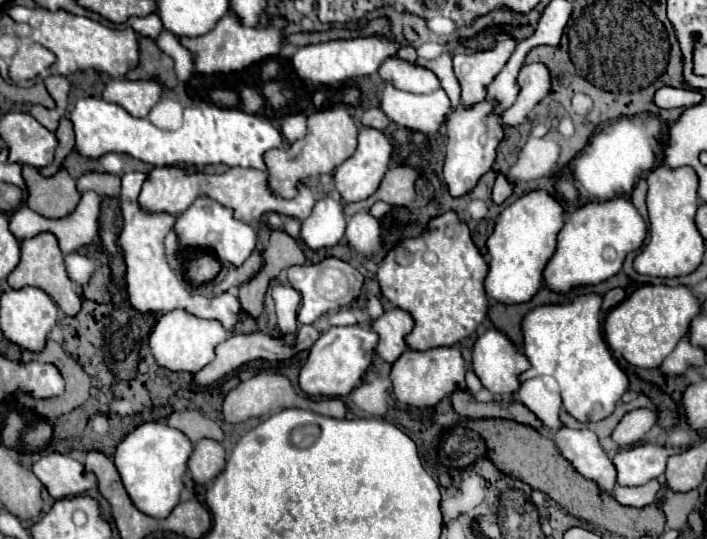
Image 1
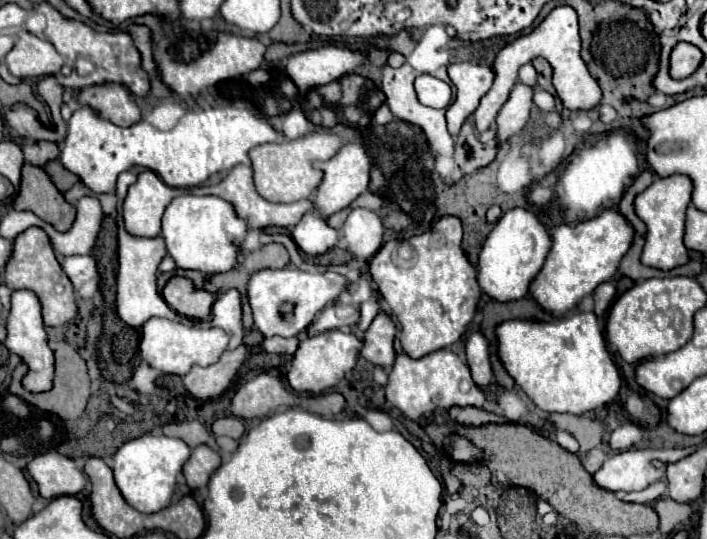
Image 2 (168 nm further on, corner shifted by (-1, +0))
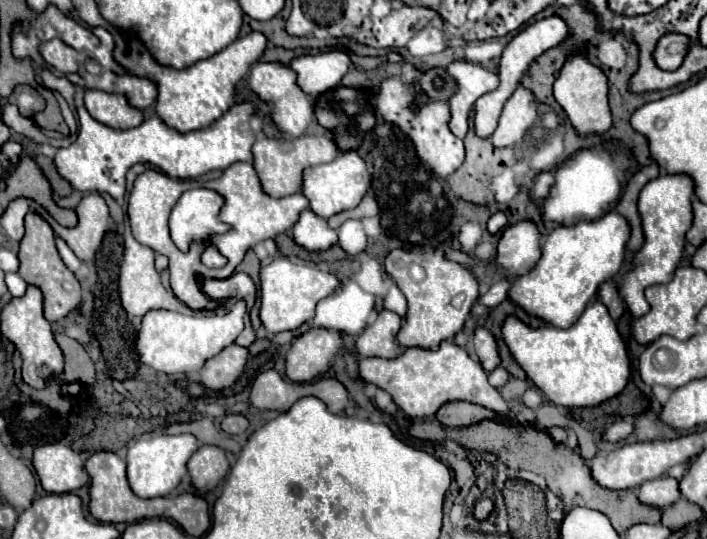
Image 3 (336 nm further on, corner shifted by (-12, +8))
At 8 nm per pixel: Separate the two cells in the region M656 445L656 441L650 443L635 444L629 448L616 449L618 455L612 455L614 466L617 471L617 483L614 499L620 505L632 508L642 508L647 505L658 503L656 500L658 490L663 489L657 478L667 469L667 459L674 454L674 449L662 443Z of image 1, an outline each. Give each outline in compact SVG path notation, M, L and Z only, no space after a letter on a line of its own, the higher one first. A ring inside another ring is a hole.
M656 441L635 444L629 448L616 449L618 455L612 455L617 471L618 486L635 487L657 479L666 472L667 459L674 449Z
M651 479L648 483L635 487L616 486L614 499L623 506L642 508L658 503L656 495L658 490L662 489L657 479Z

